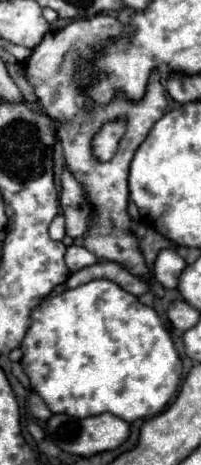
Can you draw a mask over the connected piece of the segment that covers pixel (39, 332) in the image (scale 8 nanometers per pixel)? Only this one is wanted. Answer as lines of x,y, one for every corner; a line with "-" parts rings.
93,280
57,296
47,296
33,310
33,324
21,342
21,366
29,376
31,390
37,392
53,414
69,414
73,418
97,416
103,412
115,414
125,422
151,418
169,404
179,388
181,358
165,330
165,324
151,306
145,306
137,296
121,290
115,282

